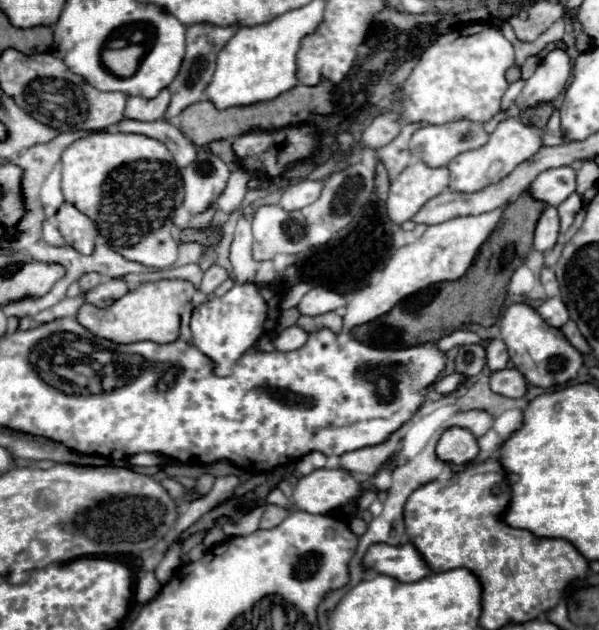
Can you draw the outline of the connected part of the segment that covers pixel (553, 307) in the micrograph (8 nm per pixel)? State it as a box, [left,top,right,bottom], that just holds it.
[538,297,568,327]

